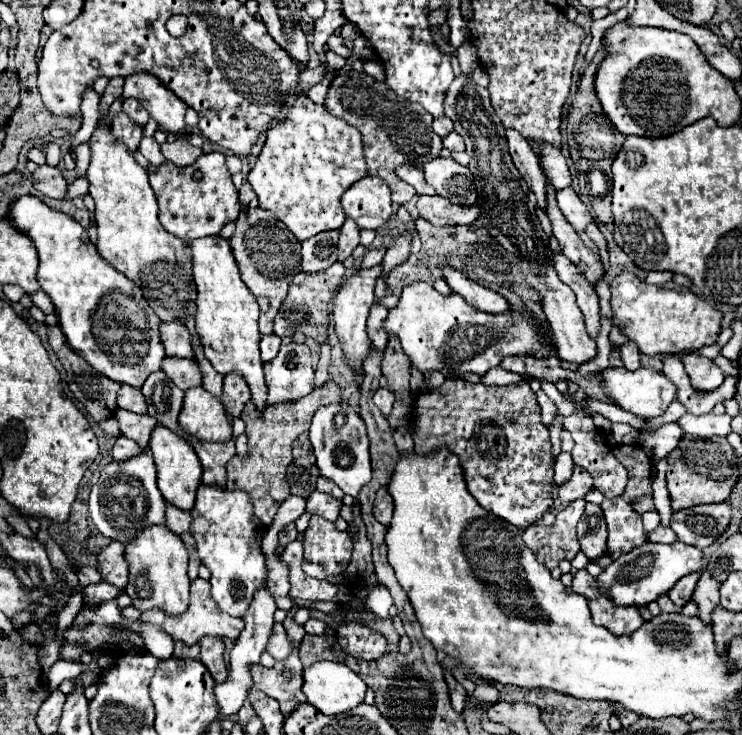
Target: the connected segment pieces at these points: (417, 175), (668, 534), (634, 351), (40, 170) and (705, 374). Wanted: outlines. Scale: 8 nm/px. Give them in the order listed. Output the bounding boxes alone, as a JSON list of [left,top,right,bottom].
[[396,166,432,194],[648,526,676,544],[620,340,640,370],[32,164,68,198],[682,354,726,392]]

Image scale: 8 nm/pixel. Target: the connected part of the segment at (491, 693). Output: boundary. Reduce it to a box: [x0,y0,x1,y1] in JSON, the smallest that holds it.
[472,684,498,702]

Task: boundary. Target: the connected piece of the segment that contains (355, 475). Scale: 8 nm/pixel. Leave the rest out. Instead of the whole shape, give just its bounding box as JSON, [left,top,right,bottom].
[310,398,372,498]

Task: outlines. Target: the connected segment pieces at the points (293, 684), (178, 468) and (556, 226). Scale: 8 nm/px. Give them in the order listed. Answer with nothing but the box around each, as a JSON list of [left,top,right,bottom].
[[252,650,304,716],[150,426,202,510],[548,184,604,288]]

